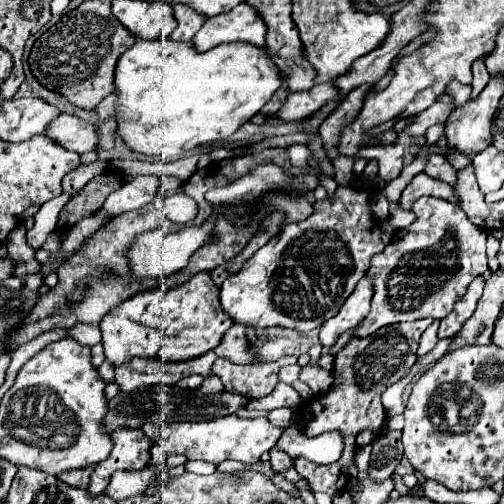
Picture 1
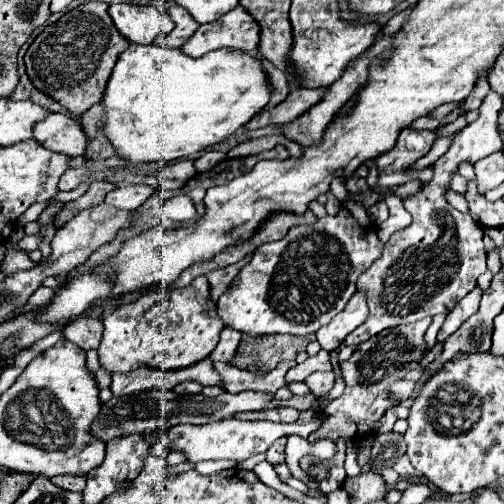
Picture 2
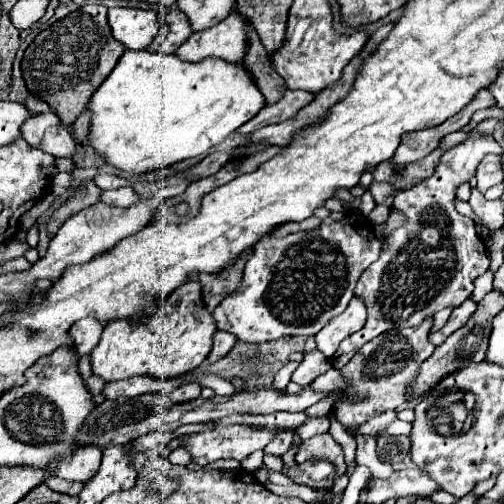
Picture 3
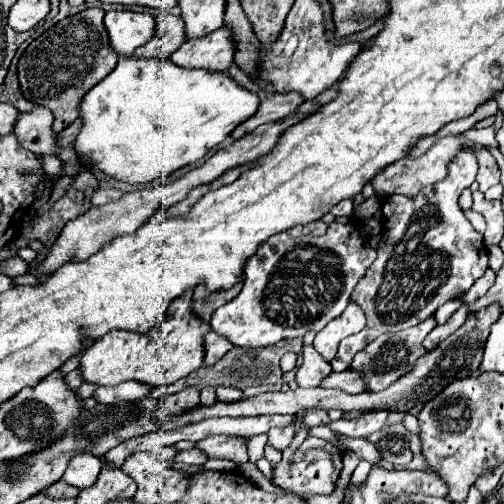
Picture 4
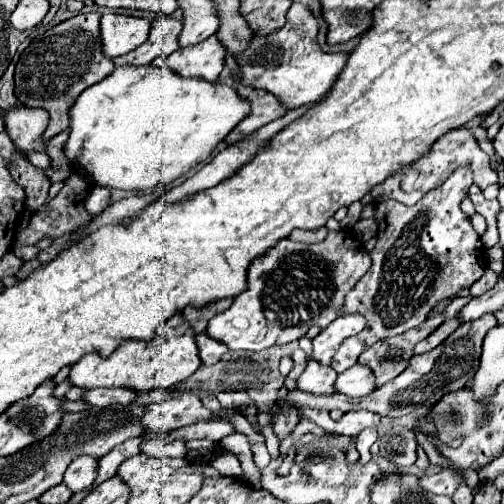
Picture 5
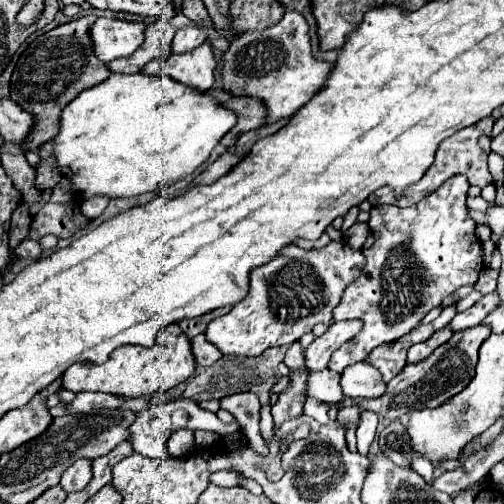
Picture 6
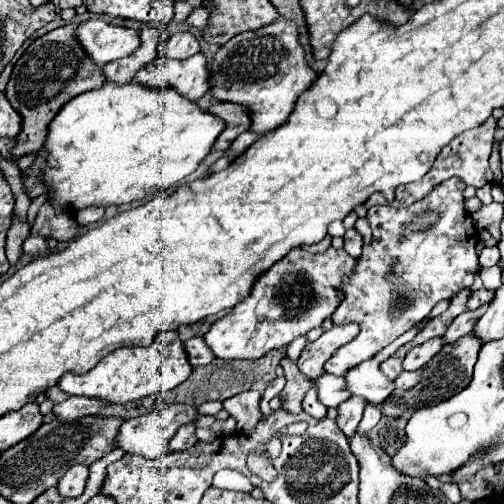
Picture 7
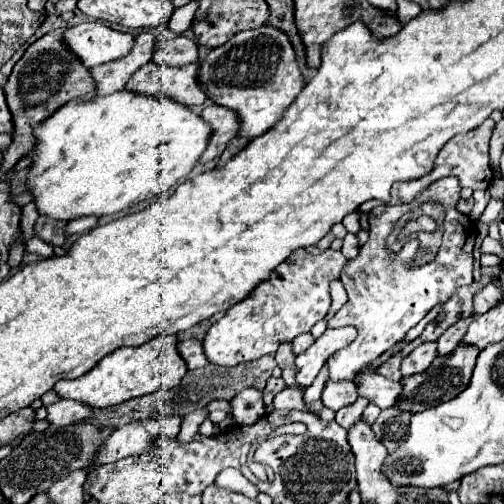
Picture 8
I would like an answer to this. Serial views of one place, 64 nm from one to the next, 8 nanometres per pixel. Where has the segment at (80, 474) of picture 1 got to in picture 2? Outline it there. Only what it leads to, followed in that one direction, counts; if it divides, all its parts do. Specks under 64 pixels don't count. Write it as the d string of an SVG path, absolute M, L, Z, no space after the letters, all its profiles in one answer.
M54 476L50 478L52 484L56 484L62 490L70 490L70 492L82 492L86 486L86 478L84 476Z

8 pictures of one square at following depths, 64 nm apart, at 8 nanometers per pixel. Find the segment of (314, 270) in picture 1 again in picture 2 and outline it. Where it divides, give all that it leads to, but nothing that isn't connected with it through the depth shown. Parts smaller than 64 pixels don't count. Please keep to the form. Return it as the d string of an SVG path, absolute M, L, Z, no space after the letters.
M346 200L340 204L340 212L336 216L320 218L312 226L296 226L282 240L268 242L260 246L252 260L240 270L234 288L218 300L218 316L224 320L226 328L238 330L252 338L272 336L272 334L292 334L292 336L308 336L318 332L324 324L328 324L336 314L346 308L346 302L356 292L358 276L376 260L382 252L382 242L376 236L376 228L372 228L372 220L362 204Z

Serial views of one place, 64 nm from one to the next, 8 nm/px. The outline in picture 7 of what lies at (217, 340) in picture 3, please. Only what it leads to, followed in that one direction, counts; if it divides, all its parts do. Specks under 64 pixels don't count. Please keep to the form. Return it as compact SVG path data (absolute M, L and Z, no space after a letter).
M190 338L184 342L184 350L188 354L188 360L190 364L196 368L196 366L204 366L204 364L210 364L214 360L212 352L208 352L206 344L202 338Z

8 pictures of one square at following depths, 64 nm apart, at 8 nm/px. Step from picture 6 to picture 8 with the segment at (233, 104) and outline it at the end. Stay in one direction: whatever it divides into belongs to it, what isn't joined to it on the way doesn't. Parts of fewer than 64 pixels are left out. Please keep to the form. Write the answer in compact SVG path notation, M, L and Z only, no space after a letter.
M216 104L206 106L200 116L204 118L204 122L208 122L212 134L208 138L208 148L202 156L202 162L210 162L216 156L220 156L228 144L230 138L236 136L236 128L240 128L240 122L236 120L234 112L228 112L226 108L220 108Z

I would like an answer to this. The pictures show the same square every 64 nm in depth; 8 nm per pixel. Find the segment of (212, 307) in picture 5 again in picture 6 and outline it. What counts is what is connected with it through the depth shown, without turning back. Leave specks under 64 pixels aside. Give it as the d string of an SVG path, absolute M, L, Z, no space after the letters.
M218 308L216 312L208 312L208 314L204 314L204 316L198 316L196 320L182 320L182 322L180 322L180 328L182 328L184 334L188 334L188 338L194 338L194 336L206 332L206 324L208 324L208 322L212 322L214 318L226 314L228 310L230 310L230 308L222 308L222 310Z

